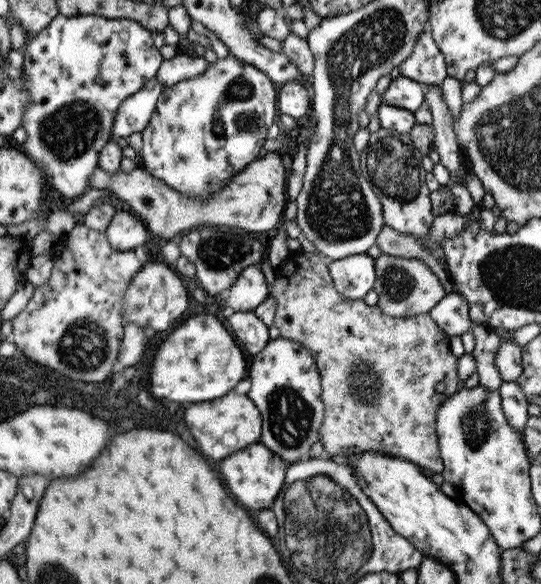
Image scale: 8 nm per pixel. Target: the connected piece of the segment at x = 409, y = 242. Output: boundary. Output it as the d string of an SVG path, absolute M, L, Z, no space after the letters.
M383 225L378 231L374 244L379 248L381 254L402 258L417 258L425 262L425 265L428 265L436 275L435 277L439 279L439 283L441 283L441 287L446 294L455 291L453 281L442 262L439 262L440 259L433 256L426 247L422 247L408 233L399 233Z

